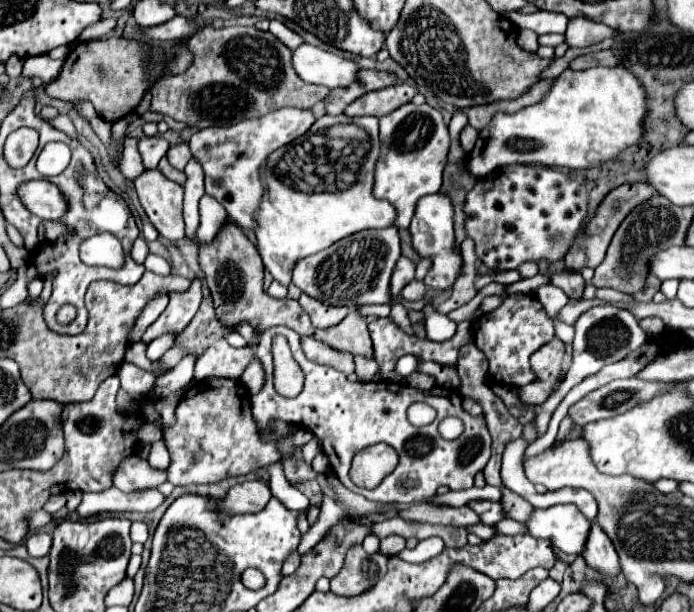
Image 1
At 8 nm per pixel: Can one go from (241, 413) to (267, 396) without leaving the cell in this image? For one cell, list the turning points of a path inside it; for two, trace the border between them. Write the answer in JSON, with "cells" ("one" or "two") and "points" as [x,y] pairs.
{"cells":"two","points":[[250,395],[250,407],[252,407],[254,419],[257,421],[257,426],[260,430],[260,435],[265,439]]}

